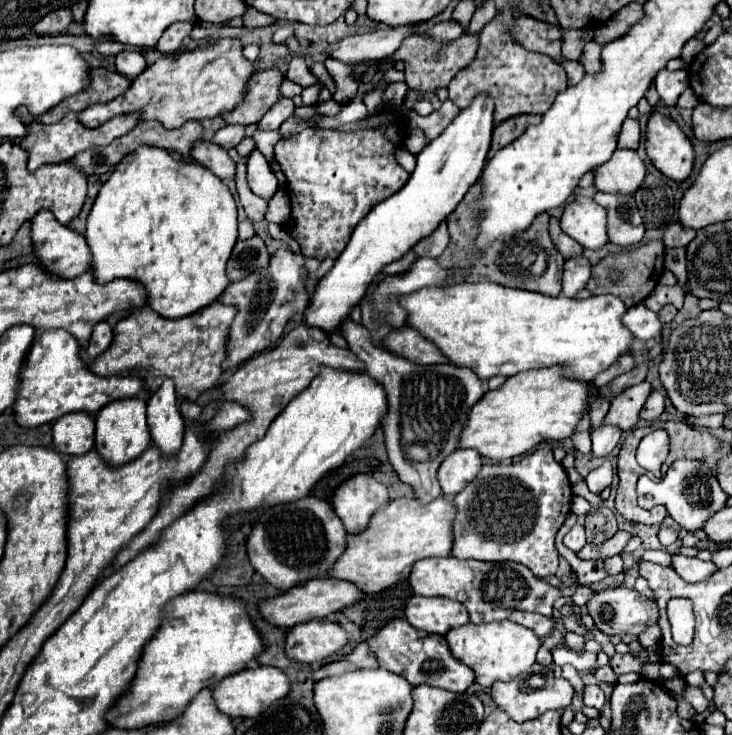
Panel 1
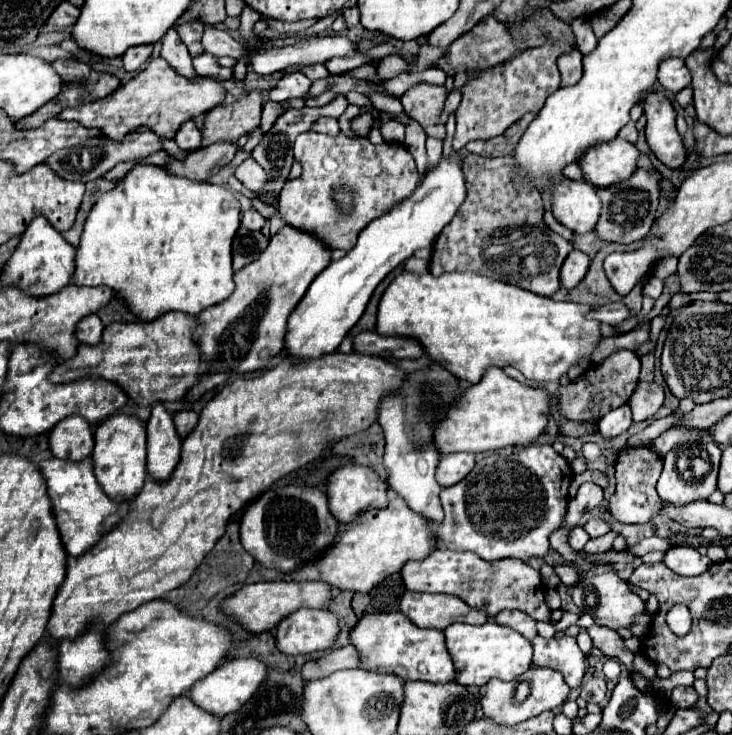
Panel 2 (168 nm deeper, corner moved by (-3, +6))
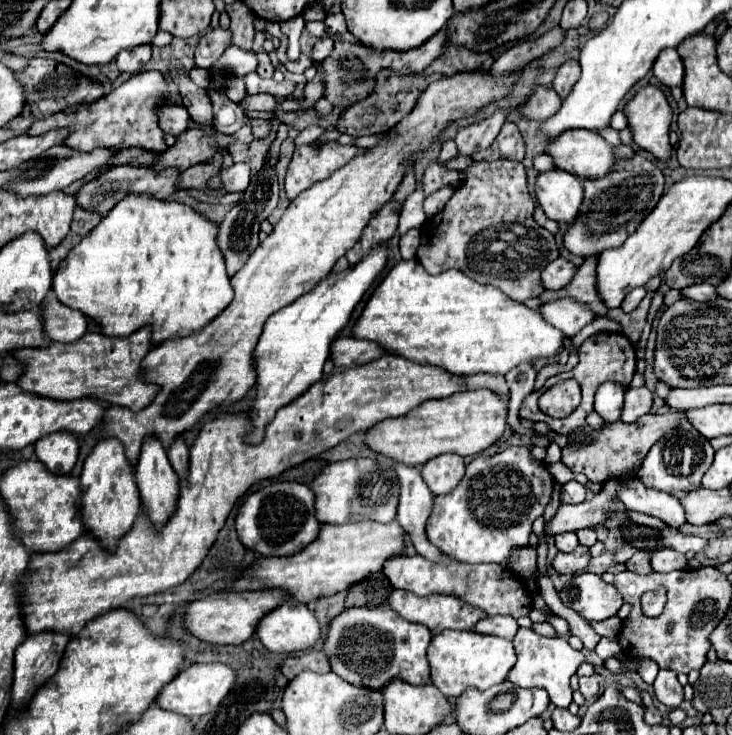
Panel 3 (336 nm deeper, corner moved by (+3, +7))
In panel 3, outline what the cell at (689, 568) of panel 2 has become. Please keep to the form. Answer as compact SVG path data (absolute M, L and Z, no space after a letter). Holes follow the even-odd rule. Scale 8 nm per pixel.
M664 548L664 550L656 550L652 552L650 558L652 570L656 572L672 572L672 570L688 570L688 558L676 550Z

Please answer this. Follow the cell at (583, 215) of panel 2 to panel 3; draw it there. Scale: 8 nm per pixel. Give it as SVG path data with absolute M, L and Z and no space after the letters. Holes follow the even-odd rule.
M564 170L542 172L536 180L536 198L548 218L570 224L582 206L582 180Z

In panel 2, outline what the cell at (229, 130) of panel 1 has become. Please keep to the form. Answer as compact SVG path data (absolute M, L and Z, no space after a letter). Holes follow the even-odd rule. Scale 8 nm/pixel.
M214 143L210 147L192 151L186 159L178 161L178 159L168 159L164 169L170 175L178 175L178 177L186 177L192 181L208 181L210 171L214 167L226 167L232 157L236 155L236 145L234 143Z

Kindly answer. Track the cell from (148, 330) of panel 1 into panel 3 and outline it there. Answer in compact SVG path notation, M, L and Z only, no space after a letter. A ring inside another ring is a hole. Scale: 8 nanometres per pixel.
M144 326L124 338L112 338L100 332L88 332L78 342L72 344L50 342L50 346L46 348L16 350L14 356L24 362L24 372L18 380L18 386L32 394L56 400L74 400L90 396L138 412L144 406L148 406L160 392L160 386L144 382L142 376L142 360L152 348L150 336L152 336L152 326Z

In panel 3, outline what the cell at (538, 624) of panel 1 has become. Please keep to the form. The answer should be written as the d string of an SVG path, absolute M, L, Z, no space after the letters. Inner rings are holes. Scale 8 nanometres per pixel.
M488 616L484 620L480 620L476 626L474 626L474 632L480 632L480 634L494 634L494 636L502 636L502 638L508 638L512 640L518 632L518 622L510 616Z

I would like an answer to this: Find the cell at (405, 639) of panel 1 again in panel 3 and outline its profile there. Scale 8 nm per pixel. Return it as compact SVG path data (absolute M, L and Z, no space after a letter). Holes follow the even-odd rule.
M350 608L330 622L324 652L330 658L332 672L352 684L380 690L392 680L410 684L430 682L428 646L432 632L422 624L404 620L392 608Z

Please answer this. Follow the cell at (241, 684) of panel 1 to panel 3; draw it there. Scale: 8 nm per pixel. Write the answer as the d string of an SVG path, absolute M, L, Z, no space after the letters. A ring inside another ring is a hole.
M192 664L186 670L182 670L182 674L178 674L174 678L174 682L170 682L166 688L162 688L162 692L158 694L158 706L176 712L176 714L184 714L188 718L200 718L202 714L210 714L210 710L216 710L222 702L222 698L226 698L226 694L230 692L230 686L234 686L234 668L226 666L226 664Z

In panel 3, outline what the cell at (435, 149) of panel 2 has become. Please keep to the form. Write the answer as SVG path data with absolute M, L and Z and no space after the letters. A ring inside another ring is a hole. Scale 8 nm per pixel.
M432 162L432 164L426 166L424 178L422 178L422 182L424 182L424 194L428 196L428 194L432 194L432 192L436 192L436 190L440 190L440 188L444 188L444 186L448 186L448 184L458 186L458 182L460 182L462 178L464 178L464 176L460 176L460 172L448 170L448 168L444 168L442 164Z

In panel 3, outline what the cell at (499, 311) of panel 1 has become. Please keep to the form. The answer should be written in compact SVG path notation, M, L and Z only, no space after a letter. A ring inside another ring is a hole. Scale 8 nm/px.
M402 260L388 272L358 318L354 336L370 338L388 352L434 364L456 376L482 372L504 376L522 362L550 364L564 342L562 330L550 326L540 310L514 302L502 290L478 284L454 268L430 276L418 260Z

